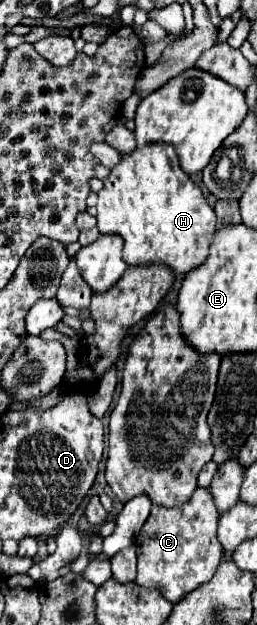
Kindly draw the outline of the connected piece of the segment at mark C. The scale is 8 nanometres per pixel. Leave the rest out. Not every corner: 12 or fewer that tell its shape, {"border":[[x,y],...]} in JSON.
{"border":[[209,489],[151,507],[137,579],[177,603],[223,559]]}

